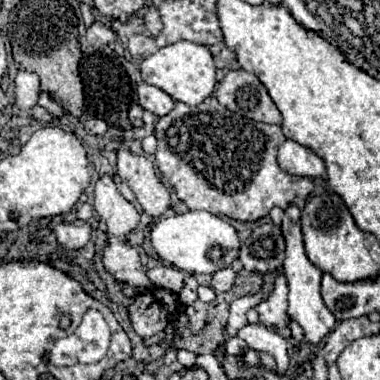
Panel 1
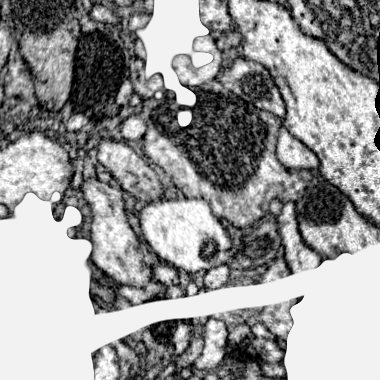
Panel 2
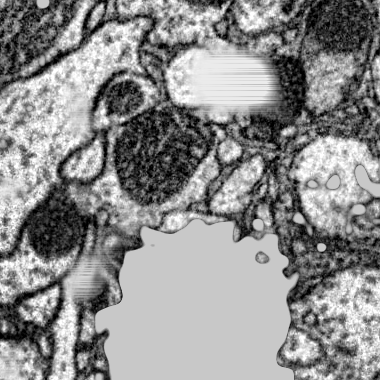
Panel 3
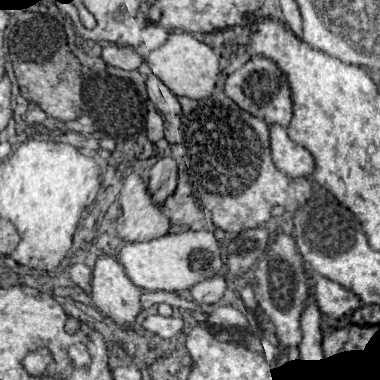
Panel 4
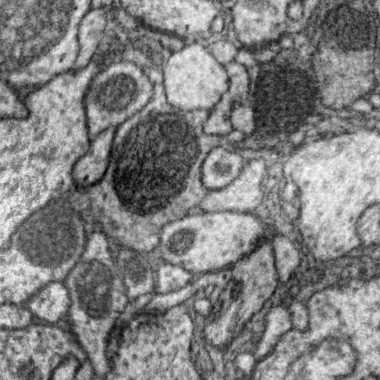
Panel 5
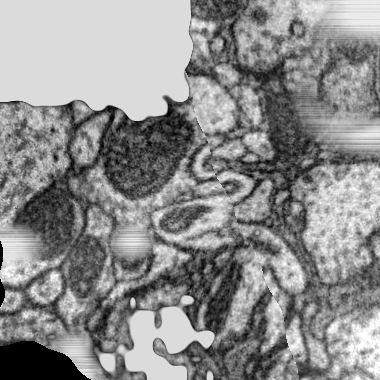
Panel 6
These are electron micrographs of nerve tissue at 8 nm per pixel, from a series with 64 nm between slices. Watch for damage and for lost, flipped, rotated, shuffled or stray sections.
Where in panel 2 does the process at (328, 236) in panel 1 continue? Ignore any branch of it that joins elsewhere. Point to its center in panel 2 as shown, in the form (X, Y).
(326, 215)

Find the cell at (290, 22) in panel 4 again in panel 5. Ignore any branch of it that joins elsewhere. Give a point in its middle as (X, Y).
(90, 29)

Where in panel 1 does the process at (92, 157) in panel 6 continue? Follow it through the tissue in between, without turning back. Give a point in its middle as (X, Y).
(293, 158)

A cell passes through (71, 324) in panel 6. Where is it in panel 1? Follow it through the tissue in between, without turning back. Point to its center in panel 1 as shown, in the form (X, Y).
(272, 312)

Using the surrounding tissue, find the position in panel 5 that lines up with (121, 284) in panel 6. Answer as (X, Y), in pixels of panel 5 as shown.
(131, 302)

